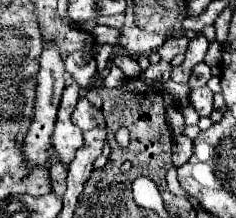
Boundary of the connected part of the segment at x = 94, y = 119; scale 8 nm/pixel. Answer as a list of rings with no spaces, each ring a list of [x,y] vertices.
[[[82,96],[76,104],[76,108],[72,112],[72,124],[76,124],[82,132],[88,132],[96,126],[100,126],[100,128],[106,126],[102,112],[86,96]]]

